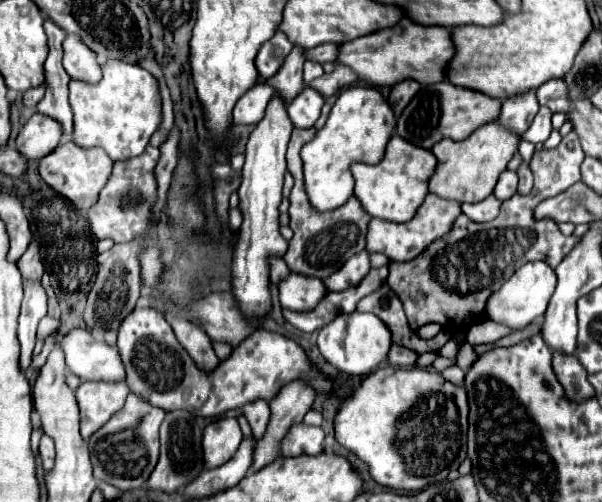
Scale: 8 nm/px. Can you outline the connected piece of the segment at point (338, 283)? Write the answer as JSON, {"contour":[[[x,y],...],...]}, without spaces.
{"contour":[[[359,252],[359,256],[349,258],[339,270],[335,270],[331,276],[323,280],[323,286],[327,292],[343,292],[355,284],[369,272],[369,254]]]}

